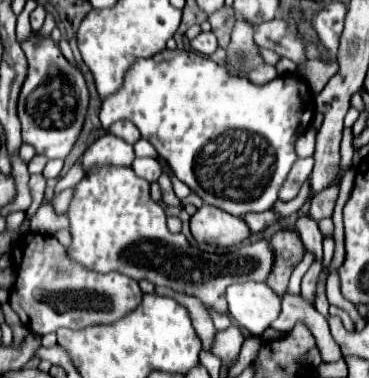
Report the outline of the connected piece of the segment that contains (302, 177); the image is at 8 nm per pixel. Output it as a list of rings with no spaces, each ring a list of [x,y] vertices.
[[[300,158],[292,166],[284,188],[280,190],[280,200],[292,200],[292,198],[296,198],[298,192],[300,192],[300,188],[302,188],[302,184],[310,178],[312,168],[314,168],[314,158]]]

